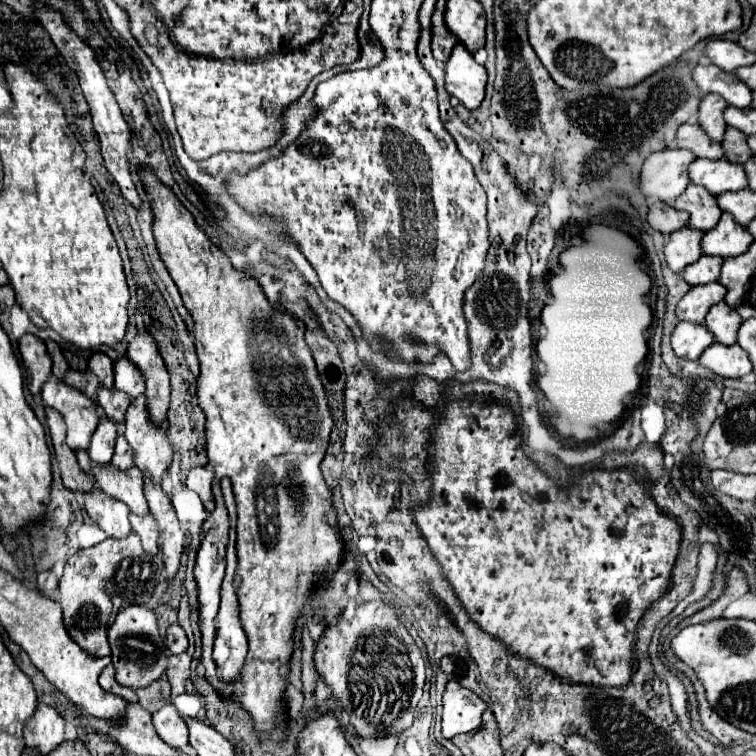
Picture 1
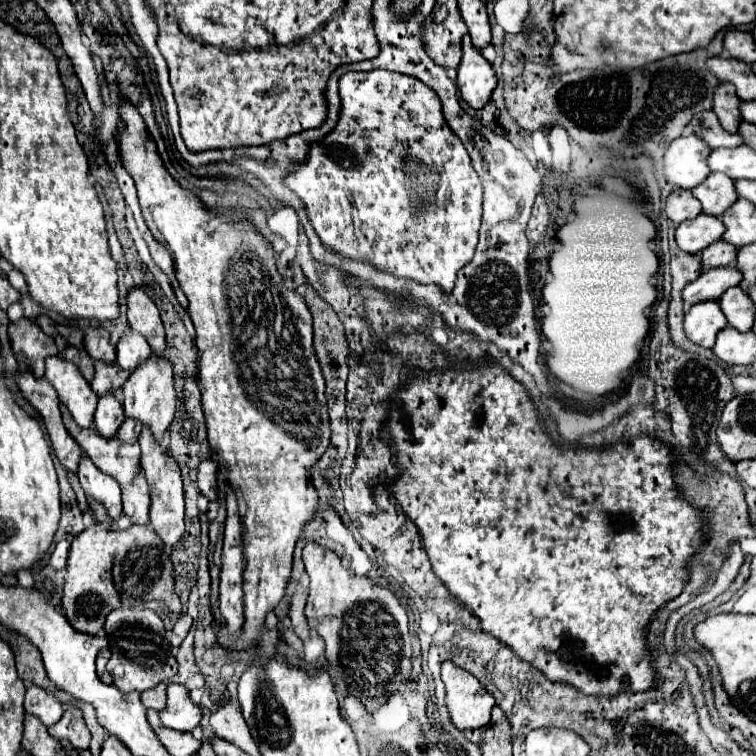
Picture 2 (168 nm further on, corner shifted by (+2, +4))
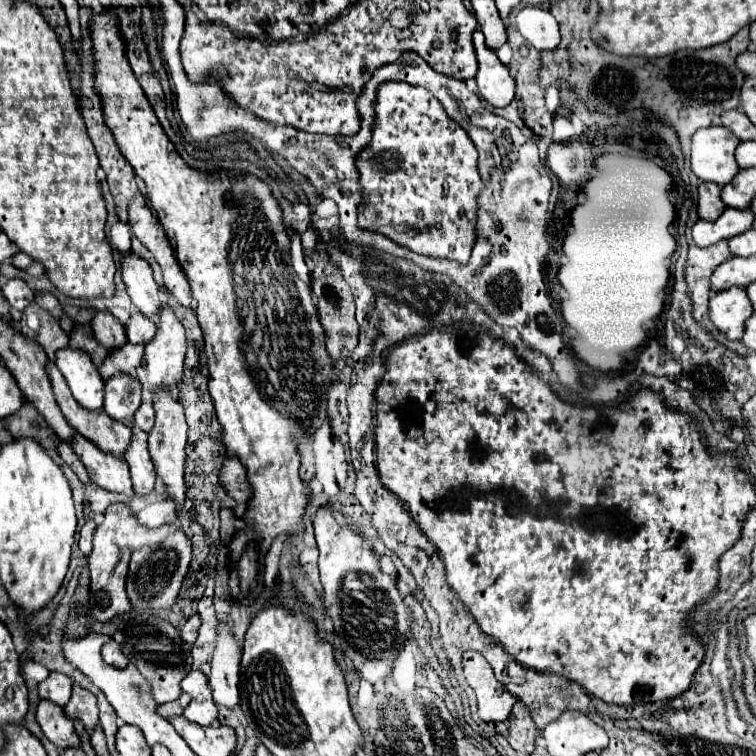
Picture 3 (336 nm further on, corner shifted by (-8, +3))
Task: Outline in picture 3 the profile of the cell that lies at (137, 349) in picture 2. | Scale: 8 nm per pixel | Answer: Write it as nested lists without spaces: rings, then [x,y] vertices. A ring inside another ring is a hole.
[[[141,313],[133,315],[125,329],[127,329],[127,341],[133,345],[147,345],[147,341],[151,341],[157,333],[155,321],[141,317]]]

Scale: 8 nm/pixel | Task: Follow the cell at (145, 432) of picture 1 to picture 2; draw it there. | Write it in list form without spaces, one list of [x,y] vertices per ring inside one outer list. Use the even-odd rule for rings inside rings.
[[[149,356],[149,360],[145,360],[145,364],[141,364],[141,368],[137,368],[137,372],[133,372],[125,384],[123,384],[123,408],[125,408],[125,416],[127,418],[137,418],[143,424],[147,424],[153,432],[153,436],[157,440],[163,438],[165,430],[169,428],[169,424],[173,422],[175,416],[175,388],[173,388],[173,366],[171,360],[167,356]]]

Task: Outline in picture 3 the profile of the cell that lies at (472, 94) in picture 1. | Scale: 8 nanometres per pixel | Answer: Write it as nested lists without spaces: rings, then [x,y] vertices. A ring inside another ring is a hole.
[[[479,29],[473,33],[473,45],[477,51],[477,61],[479,61],[479,71],[475,75],[479,95],[491,107],[509,105],[515,95],[515,79],[511,77],[509,69],[497,59],[495,51],[487,49],[483,41],[483,33]]]

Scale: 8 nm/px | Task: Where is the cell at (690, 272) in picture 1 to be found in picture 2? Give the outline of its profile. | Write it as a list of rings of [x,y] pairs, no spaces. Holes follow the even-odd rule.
[[[717,240],[715,244],[707,246],[707,248],[701,252],[701,260],[703,260],[703,268],[729,266],[729,264],[735,264],[735,260],[737,260],[737,250],[733,248],[733,244],[725,244],[723,240]]]

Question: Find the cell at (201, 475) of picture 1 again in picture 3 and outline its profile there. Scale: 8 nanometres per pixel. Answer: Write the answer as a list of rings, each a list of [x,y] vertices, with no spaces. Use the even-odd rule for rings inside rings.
[[[227,457],[223,461],[223,467],[219,471],[219,485],[237,503],[245,503],[251,495],[251,487],[247,485],[245,469],[243,469],[241,461],[235,459],[235,457]]]

